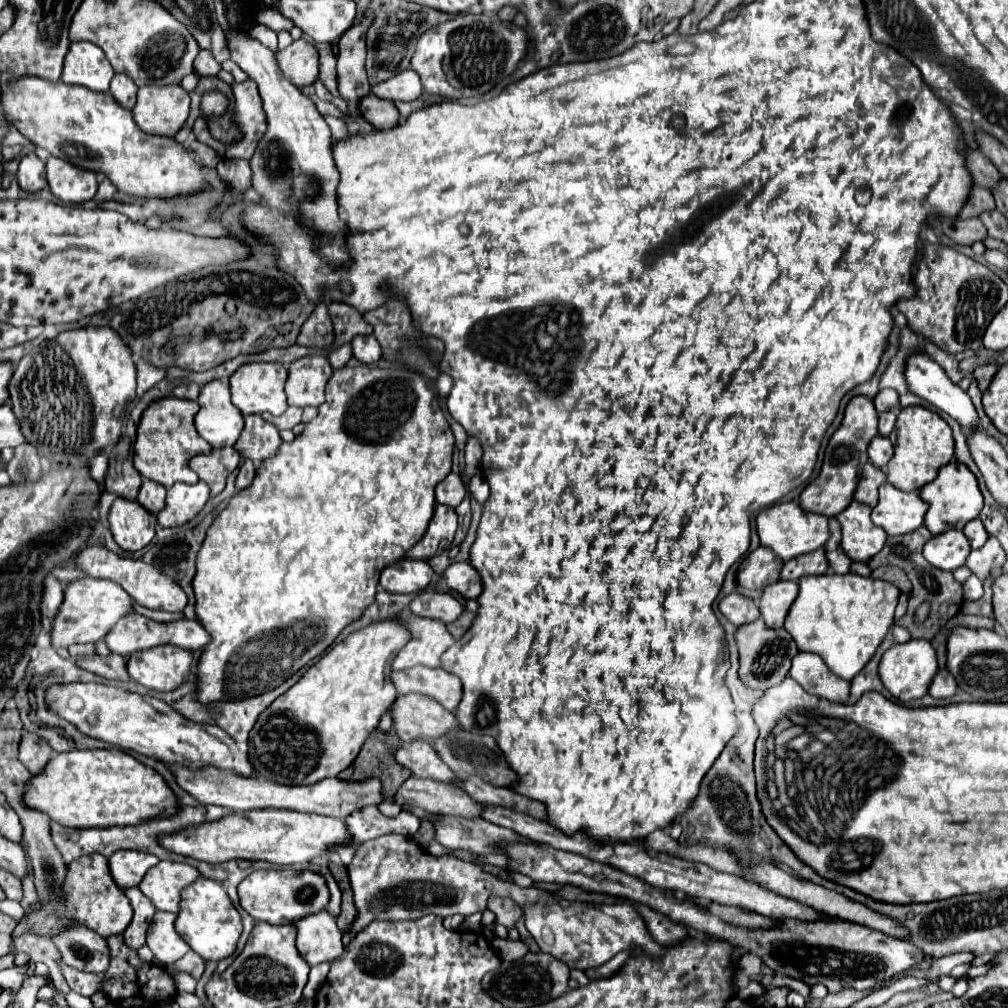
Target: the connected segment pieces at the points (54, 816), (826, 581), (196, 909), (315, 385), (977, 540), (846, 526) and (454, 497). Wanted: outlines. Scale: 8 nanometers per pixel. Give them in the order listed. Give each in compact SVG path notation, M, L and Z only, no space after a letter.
M120 748L54 754L46 770L26 782L24 804L68 828L134 826L146 818L162 818L162 814L178 810L176 796L162 776Z
M822 574L800 578L800 594L794 600L788 616L786 630L802 652L814 652L848 682L868 664L876 648L888 634L894 622L894 610L900 590L884 580L872 580L858 574Z
M198 878L182 892L180 900L180 912L176 918L176 932L182 936L182 940L198 952L204 960L222 960L234 954L236 942L242 932L242 922L238 910L232 906L232 900L228 898L226 890L216 882L208 878Z
M306 356L290 366L286 396L288 406L320 406L324 402L324 386L332 376L326 356Z
M980 518L970 520L970 524L964 526L964 534L966 534L966 538L970 540L970 546L972 546L972 548L982 548L984 542L988 540L988 532L986 532L986 528L982 526L982 520L980 520Z
M852 500L850 506L836 516L842 524L840 544L854 562L868 562L872 556L876 556L888 536L882 528L872 524L870 510L870 506Z
M448 474L438 486L436 486L436 502L438 504L446 504L446 506L452 506L452 508L456 508L460 502L462 502L462 498L466 496L466 488L464 488L464 484L462 484L462 480L460 480L460 476L458 474Z

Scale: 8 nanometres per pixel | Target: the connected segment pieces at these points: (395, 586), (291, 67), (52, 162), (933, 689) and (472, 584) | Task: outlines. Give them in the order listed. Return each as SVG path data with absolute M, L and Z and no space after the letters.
M402 558L386 566L380 574L380 586L390 594L416 594L430 586L434 570L426 560Z
M296 40L288 48L278 50L280 68L298 88L314 84L318 78L318 50L312 42Z
M50 156L46 162L46 178L52 194L66 204L82 204L92 200L98 190L96 172L78 168L54 156Z
M940 670L932 684L930 684L930 692L932 698L950 698L956 694L956 680L952 678L952 674L948 670Z
M454 562L444 572L442 578L436 582L438 592L458 592L462 598L478 598L482 592L478 572L468 562Z

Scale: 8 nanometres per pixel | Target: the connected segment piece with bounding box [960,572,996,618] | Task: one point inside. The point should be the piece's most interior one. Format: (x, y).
(983, 607)

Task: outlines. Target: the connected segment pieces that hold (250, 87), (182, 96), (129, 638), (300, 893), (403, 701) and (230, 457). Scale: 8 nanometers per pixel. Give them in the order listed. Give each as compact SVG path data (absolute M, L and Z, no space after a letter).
M252 80L232 84L232 96L234 96L234 122L242 130L242 138L238 142L232 142L230 146L210 136L206 144L212 146L222 158L252 158L258 140L266 132L266 114L262 110L262 100Z
M178 84L142 86L138 90L138 102L132 108L132 114L140 130L174 138L176 132L186 124L188 108L190 96Z
M130 612L126 616L122 616L114 628L110 630L110 634L106 634L104 638L106 646L110 648L110 652L114 654L122 654L122 656L128 656L132 652L138 652L138 650L146 650L146 648L152 648L152 646L158 646L158 644L174 644L174 646L180 646L180 648L195 651L204 648L210 642L210 636L206 634L206 630L194 622L194 620L174 620L174 622L168 622L168 624L162 624L162 622L154 622L154 620L148 620L136 612Z
M256 870L238 884L240 906L256 920L268 924L294 924L326 908L330 894L326 880L314 870Z
M416 692L398 694L390 706L390 714L394 720L394 734L400 742L410 742L410 738L430 740L438 738L438 734L446 734L446 730L460 728L452 712Z
M216 448L210 454L198 454L190 460L190 468L210 486L210 496L224 490L226 476L240 464L240 454L234 448Z

